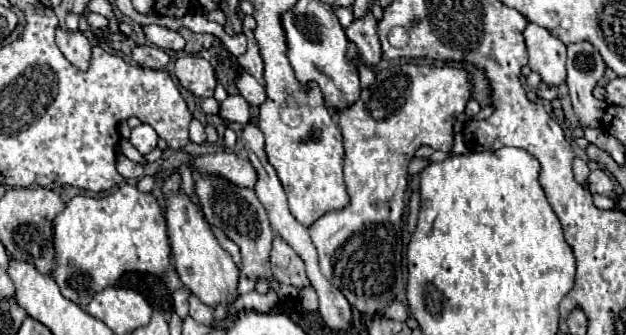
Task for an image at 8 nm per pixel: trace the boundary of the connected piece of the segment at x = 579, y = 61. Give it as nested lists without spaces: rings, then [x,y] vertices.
[[[578,42],[568,46],[568,90],[572,98],[574,114],[582,126],[600,128],[606,104],[592,96],[594,86],[602,80],[606,64],[600,52],[590,42]]]

